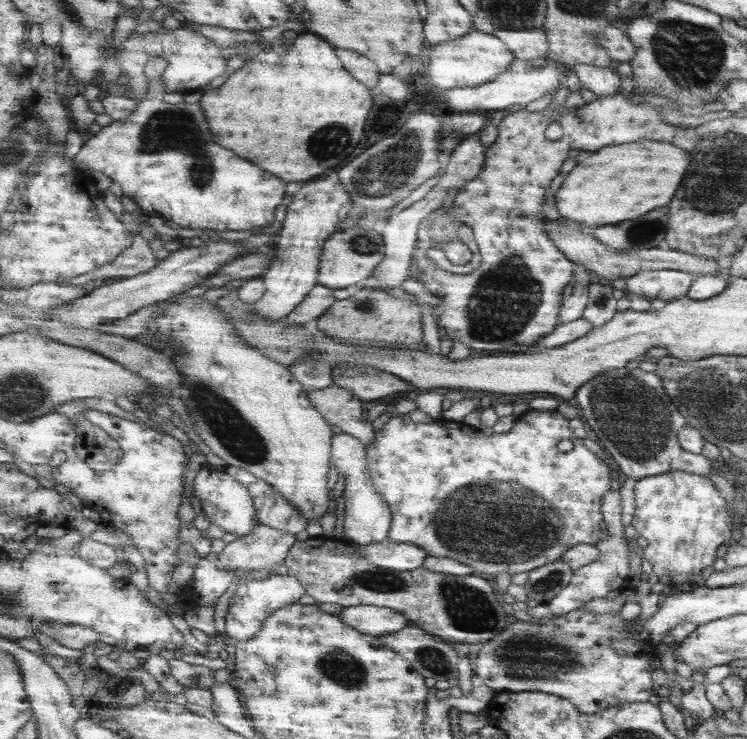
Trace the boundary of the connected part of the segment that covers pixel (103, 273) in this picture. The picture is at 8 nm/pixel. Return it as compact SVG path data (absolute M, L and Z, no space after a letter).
M135 236L133 246L123 250L123 254L117 260L101 266L99 270L93 270L91 274L83 274L79 278L73 278L71 282L87 284L91 280L107 280L107 278L113 278L111 282L117 282L117 280L135 278L139 274L149 274L161 262L155 256L157 254L153 252L149 240L145 240L141 236Z

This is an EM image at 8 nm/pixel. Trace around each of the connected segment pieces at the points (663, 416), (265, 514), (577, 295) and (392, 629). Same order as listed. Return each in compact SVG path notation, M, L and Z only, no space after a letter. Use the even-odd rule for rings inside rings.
M627 368L609 370L607 374L587 382L587 386L583 386L575 396L585 422L593 428L603 448L617 462L621 474L625 474L625 478L641 480L681 470L685 474L709 478L709 472L713 470L711 460L701 454L685 452L679 444L679 432L687 426L687 422L679 416L671 396L667 396L663 380L659 380L655 372L639 372L637 376L627 376L625 384L625 376ZM617 376L621 386L613 380Z
M229 466L227 474L233 476L239 484L247 486L247 490L253 494L259 522L295 536L307 528L309 520L305 518L303 510L299 510L289 498L277 492L271 484L255 478L249 470L241 470L235 466Z
M577 266L575 276L577 276L579 282L573 286L573 296L565 298L565 302L563 302L563 310L561 310L561 316L559 316L559 326L581 320L585 316L585 310L587 310L589 300L591 300L589 270L585 270L585 266Z
M361 604L361 606L345 606L341 608L339 614L335 614L343 624L349 628L355 628L363 634L369 636L385 636L385 634L395 634L401 632L409 626L409 620L393 610L393 608L381 608L381 606L371 606L371 604Z

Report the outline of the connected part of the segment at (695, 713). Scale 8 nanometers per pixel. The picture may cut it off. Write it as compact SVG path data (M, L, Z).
M721 664L721 666L711 666L705 670L705 680L703 684L693 684L689 692L683 692L681 700L679 700L679 708L687 710L697 722L709 720L715 714L715 706L707 700L705 696L705 686L707 684L721 684L723 678L727 678L731 672L729 666Z

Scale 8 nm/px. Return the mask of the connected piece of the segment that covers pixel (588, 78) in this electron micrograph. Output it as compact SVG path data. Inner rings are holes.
M579 64L573 68L579 82L585 86L585 90L597 94L597 96L613 96L617 94L625 84L619 78L617 70L611 70L609 66L595 66L595 64Z

